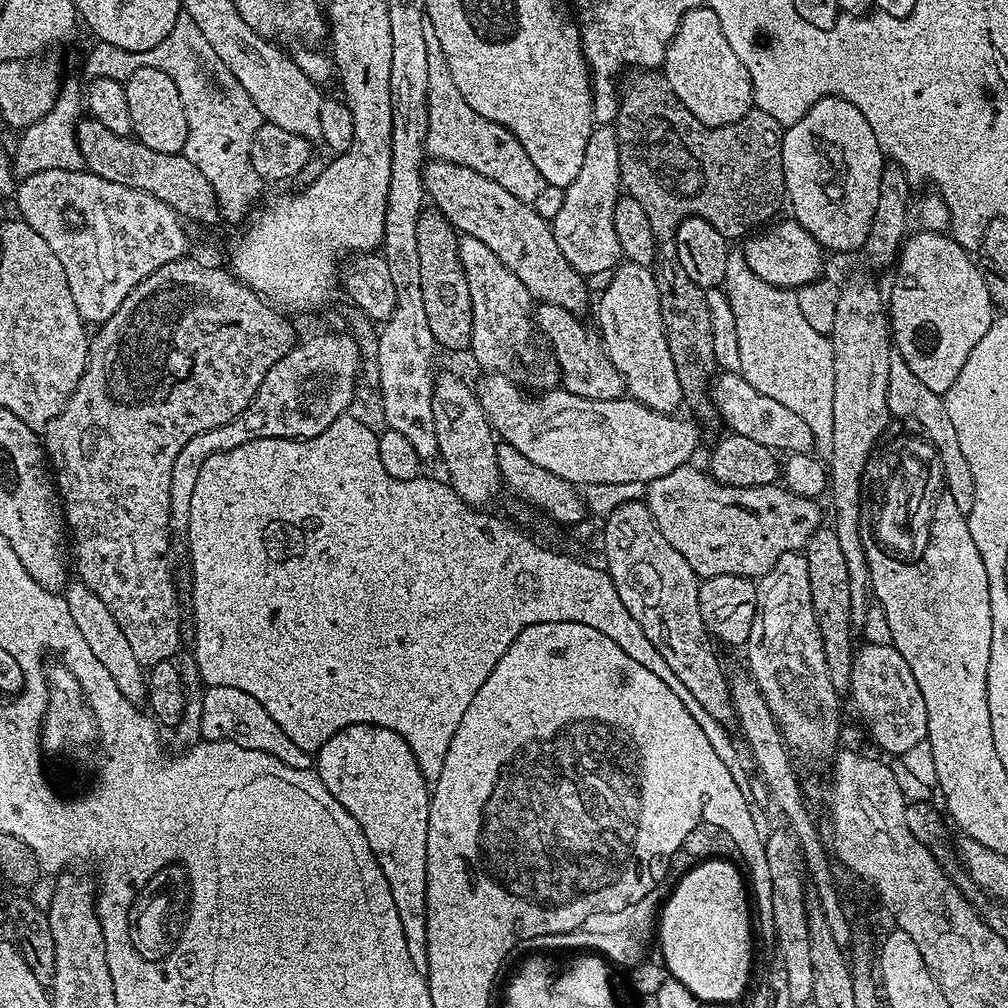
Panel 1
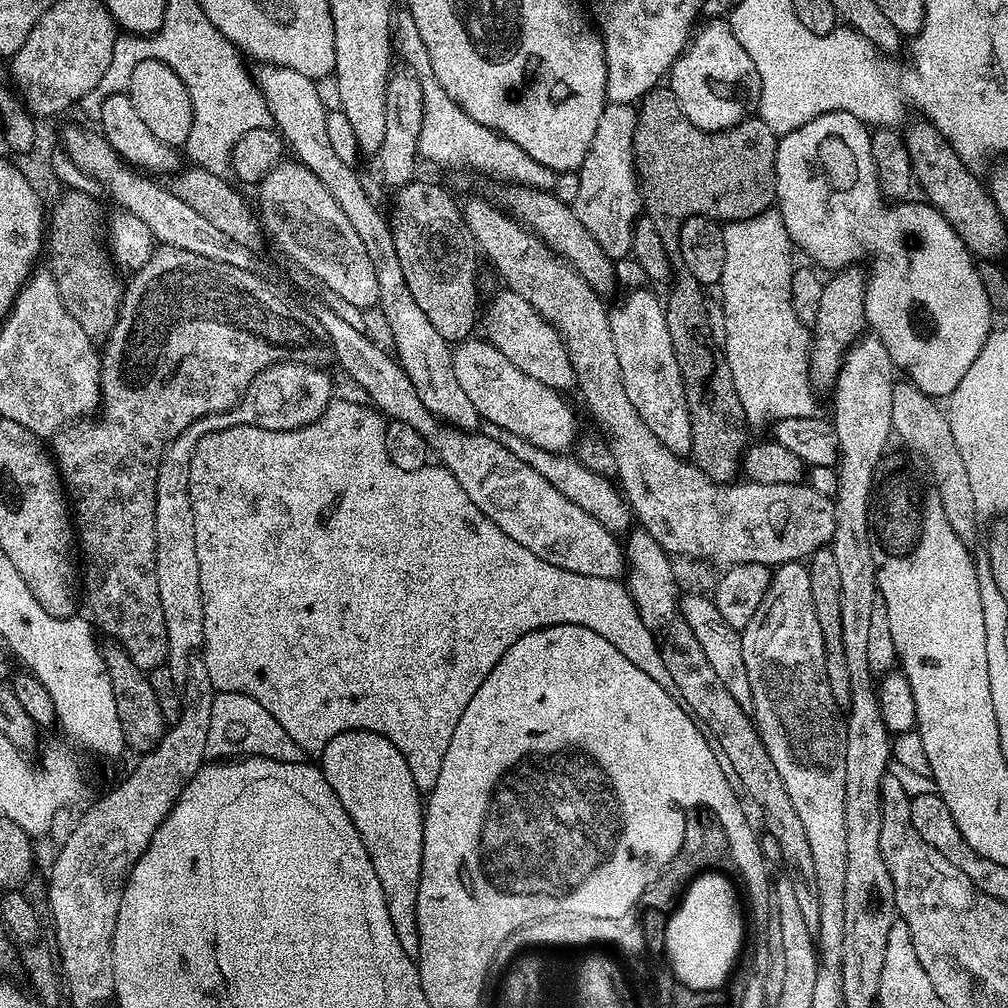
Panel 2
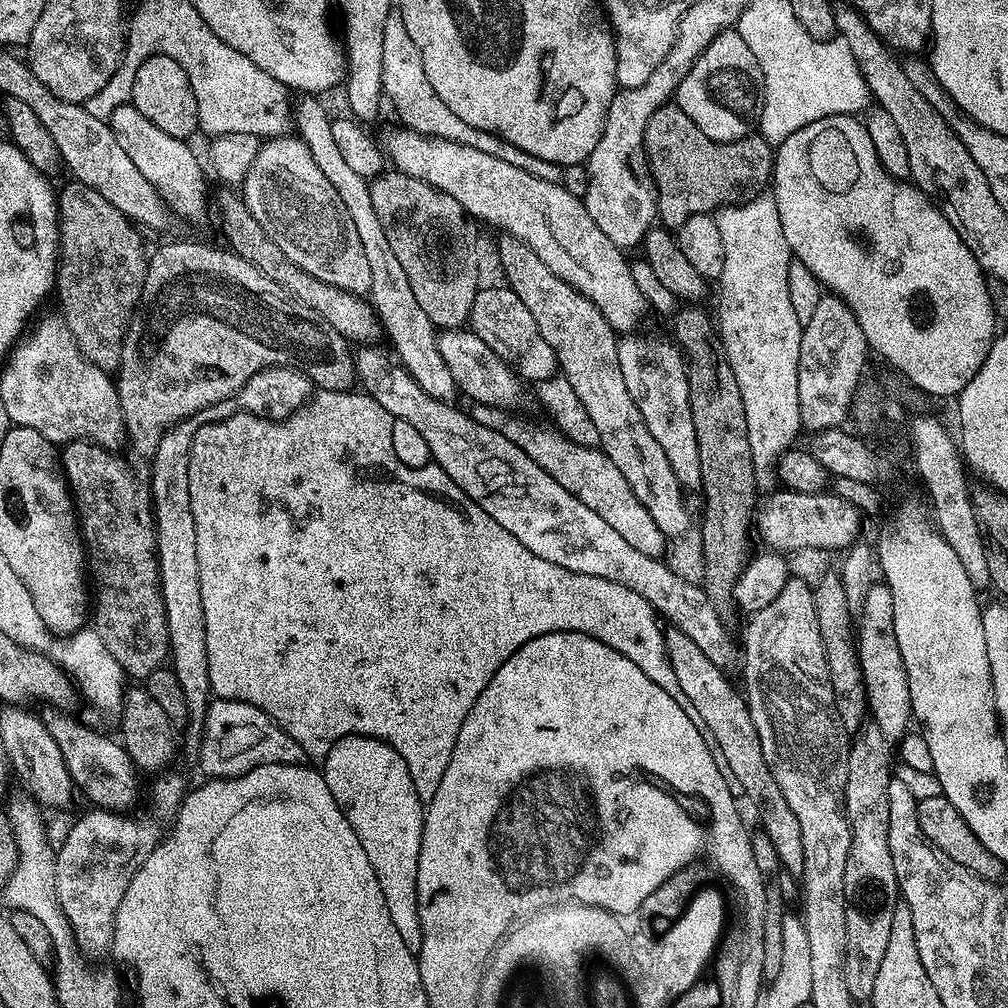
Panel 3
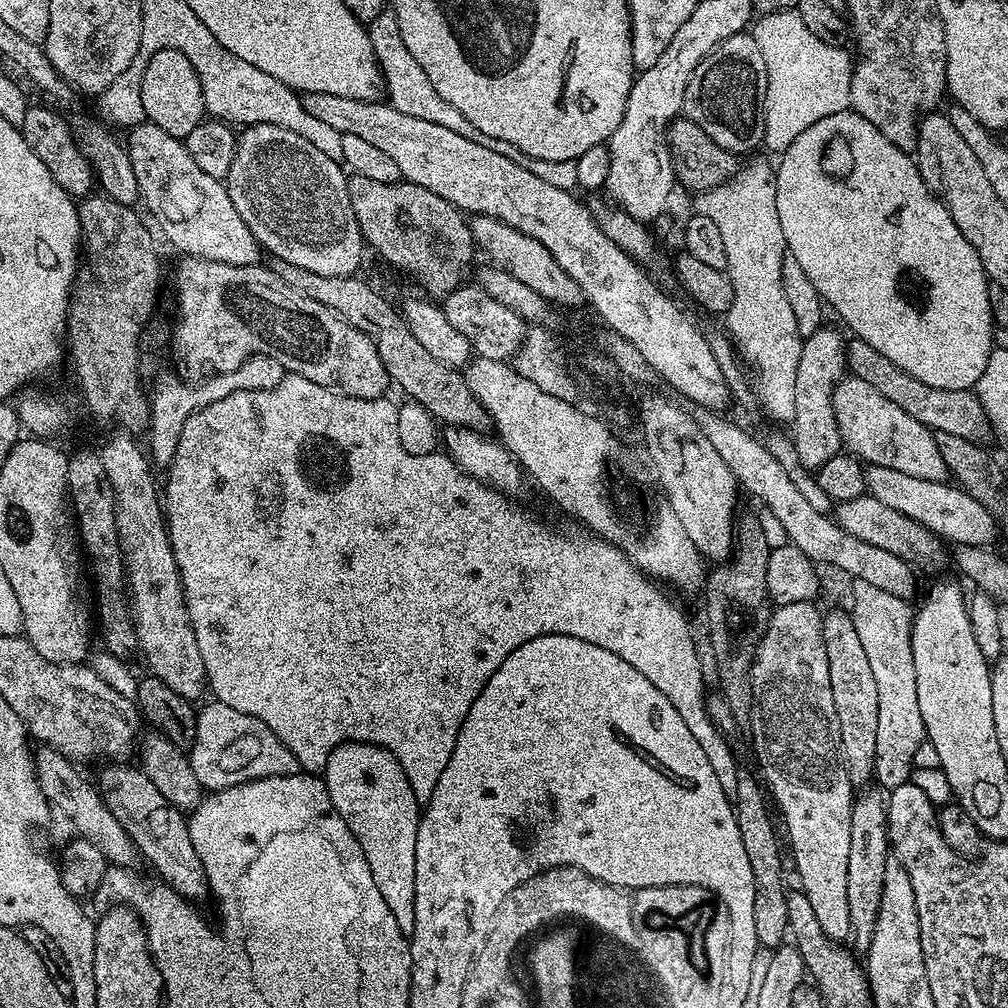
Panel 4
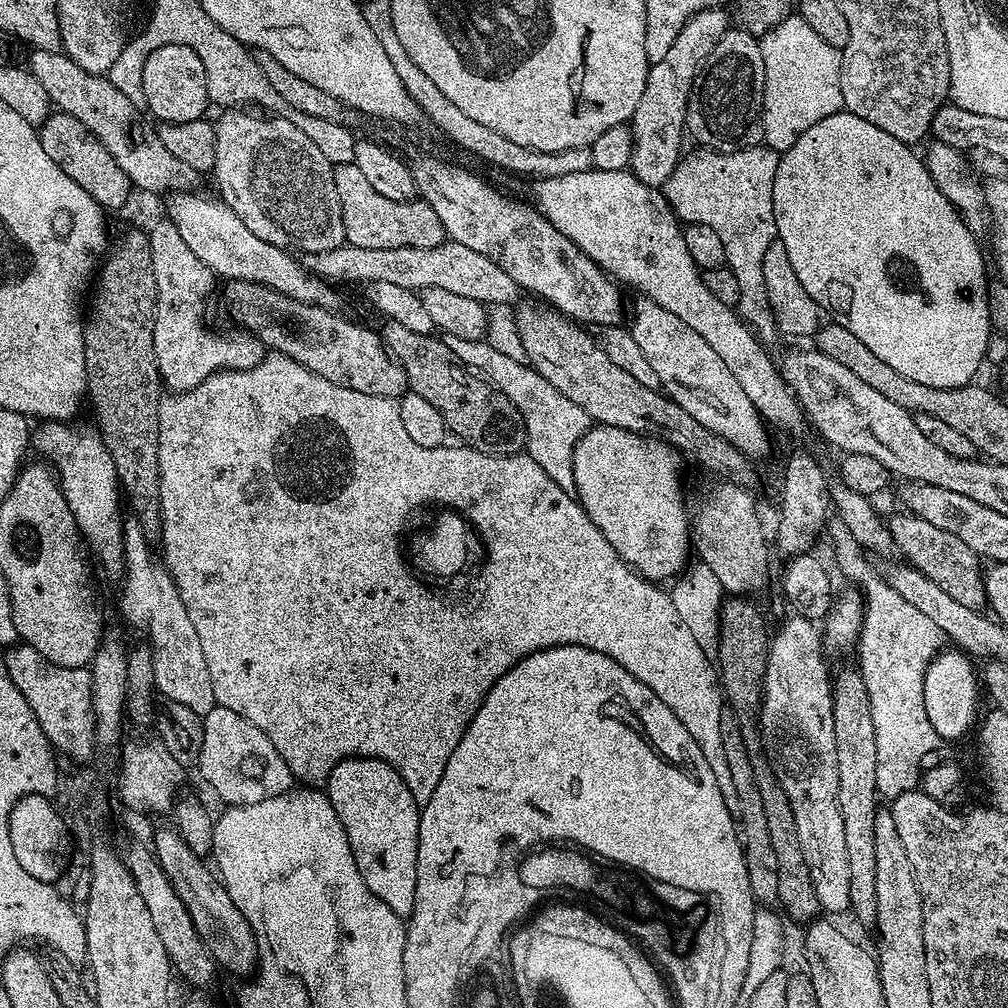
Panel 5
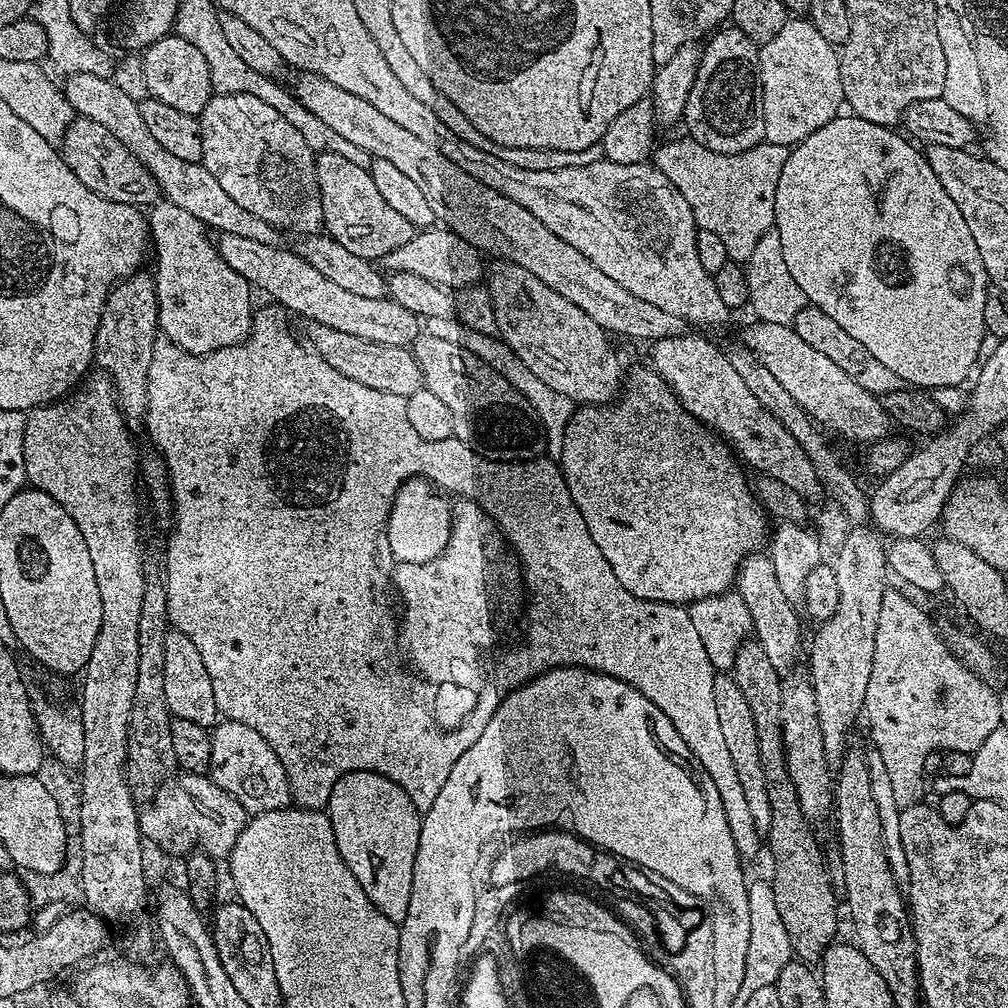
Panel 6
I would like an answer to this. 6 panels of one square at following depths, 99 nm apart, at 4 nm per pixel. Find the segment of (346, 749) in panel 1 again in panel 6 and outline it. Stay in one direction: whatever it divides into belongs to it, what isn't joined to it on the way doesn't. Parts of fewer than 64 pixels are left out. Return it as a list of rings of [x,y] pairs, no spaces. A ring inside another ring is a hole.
[[[377,772],[342,774],[342,778],[334,782],[334,790],[330,790],[326,811],[334,830],[338,854],[342,854],[350,874],[354,874],[358,886],[362,886],[366,898],[374,902],[377,910],[398,926],[406,918],[406,910],[410,906],[410,886],[414,886],[414,858],[418,858],[422,813],[416,809],[414,802],[410,802],[410,794],[406,794],[402,786]]]

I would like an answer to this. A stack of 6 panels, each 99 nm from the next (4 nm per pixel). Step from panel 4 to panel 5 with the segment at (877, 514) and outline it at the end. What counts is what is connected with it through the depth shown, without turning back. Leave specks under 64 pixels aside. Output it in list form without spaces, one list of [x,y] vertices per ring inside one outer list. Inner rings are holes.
[[[900,510],[897,516],[887,517],[886,523],[892,535],[893,545],[904,554],[903,559],[922,574],[926,574],[926,578],[930,578],[930,582],[936,583],[944,593],[950,594],[950,598],[956,599],[962,606],[980,610],[987,605],[987,592],[984,589],[985,569],[980,568],[981,557],[977,556],[974,550],[970,550],[970,546],[966,546],[966,542],[961,542],[955,534],[949,534],[947,530],[933,526],[932,523],[926,522],[926,518],[918,518],[907,510]]]

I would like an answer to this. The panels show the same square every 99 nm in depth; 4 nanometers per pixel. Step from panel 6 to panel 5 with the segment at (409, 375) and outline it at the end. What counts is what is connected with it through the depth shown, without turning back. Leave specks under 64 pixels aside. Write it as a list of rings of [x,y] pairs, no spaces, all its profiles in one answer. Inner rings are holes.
[[[230,280],[223,285],[224,308],[232,315],[233,325],[239,326],[251,336],[256,336],[264,344],[265,349],[280,352],[283,356],[294,358],[306,370],[326,378],[326,382],[334,382],[343,388],[358,390],[358,394],[374,394],[378,398],[396,400],[409,391],[406,370],[388,353],[379,331],[371,332],[360,324],[339,316],[339,311],[330,308],[319,308],[306,302],[298,302],[294,298],[286,298],[286,294],[278,294],[278,290],[270,290],[254,282]]]

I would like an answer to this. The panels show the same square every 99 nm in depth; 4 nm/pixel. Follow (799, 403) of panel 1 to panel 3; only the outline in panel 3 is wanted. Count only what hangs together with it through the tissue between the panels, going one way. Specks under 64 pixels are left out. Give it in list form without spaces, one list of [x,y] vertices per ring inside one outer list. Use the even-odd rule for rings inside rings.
[[[771,194],[753,196],[742,204],[727,205],[715,213],[715,218],[722,234],[722,247],[726,249],[726,266],[718,281],[718,331],[720,341],[724,343],[724,353],[730,362],[730,370],[734,370],[734,378],[738,378],[738,390],[742,390],[742,406],[746,410],[746,434],[756,467],[756,483],[764,486],[768,479],[773,479],[780,455],[795,445],[792,443],[795,442],[796,435],[802,432],[798,406],[798,350],[804,326],[794,314],[794,305],[790,302],[790,285],[786,283],[786,270],[794,257],[788,249],[786,234],[782,234],[776,198]]]

